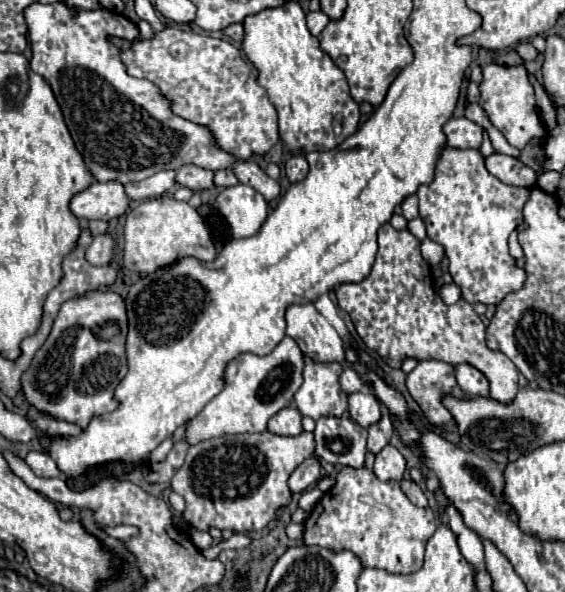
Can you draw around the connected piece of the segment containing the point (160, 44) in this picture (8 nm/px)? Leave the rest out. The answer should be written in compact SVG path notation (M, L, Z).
M166 26L164 30L156 32L150 40L138 40L130 48L120 52L120 58L126 66L126 72L136 78L146 78L154 82L160 94L170 102L174 114L206 126L212 132L214 144L224 152L232 154L238 160L250 160L254 156L264 156L270 148L278 142L278 116L276 108L270 102L266 90L256 82L252 70L248 68L246 60L242 58L240 50L234 48L230 42L202 36L196 32L184 32L176 26Z

